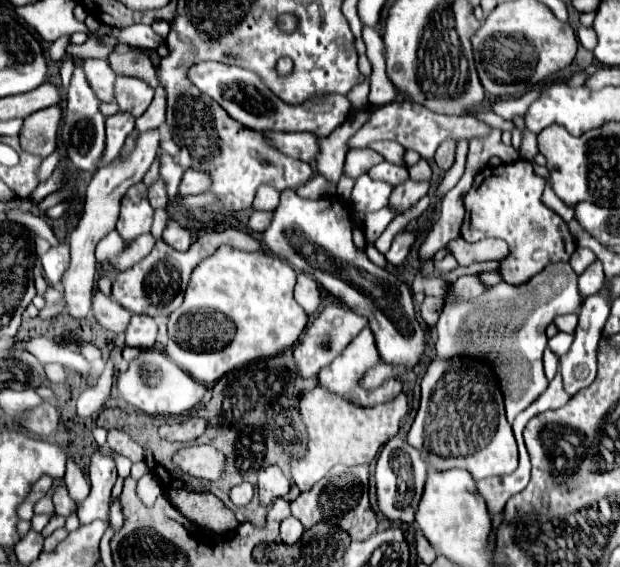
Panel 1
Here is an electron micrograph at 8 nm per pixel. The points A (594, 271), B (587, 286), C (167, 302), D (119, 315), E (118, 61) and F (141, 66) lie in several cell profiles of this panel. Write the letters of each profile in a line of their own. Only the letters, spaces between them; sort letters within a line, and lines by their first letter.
A B
C
D
E F

